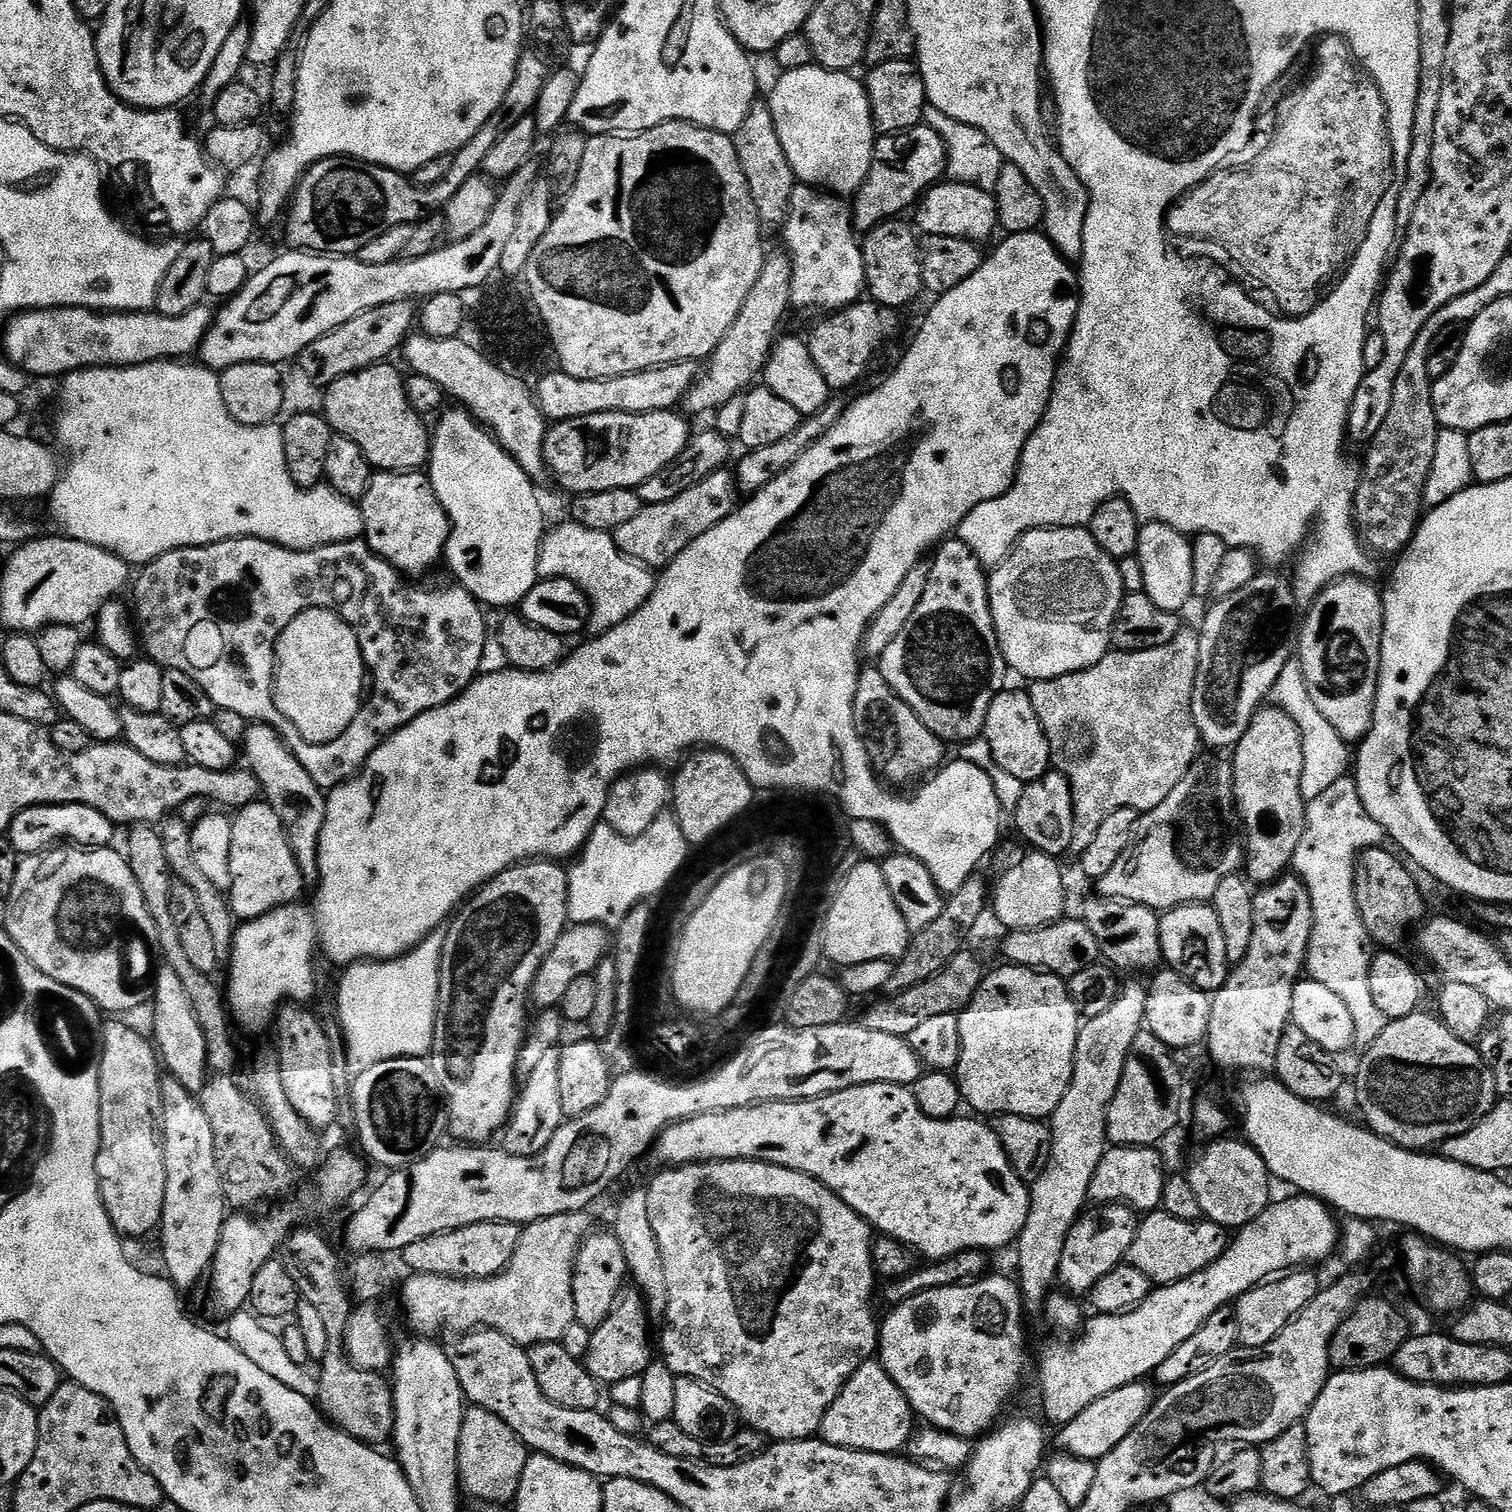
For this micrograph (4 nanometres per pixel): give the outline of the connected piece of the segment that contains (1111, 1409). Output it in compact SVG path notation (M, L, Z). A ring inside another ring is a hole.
M1144 1382L1127 1384L1090 1402L1090 1406L1086 1406L1086 1410L1078 1414L1078 1418L1074 1418L1057 1431L1060 1432L1056 1436L1056 1444L1060 1447L1057 1449L1074 1458L1099 1462L1106 1454L1110 1454L1110 1450L1114 1450L1114 1446L1118 1446L1118 1442L1122 1442L1122 1438L1126 1438L1126 1434L1130 1434L1130 1430L1134 1430L1134 1426L1138 1426L1138 1422L1142 1422L1144 1415L1152 1409L1154 1392L1146 1385Z

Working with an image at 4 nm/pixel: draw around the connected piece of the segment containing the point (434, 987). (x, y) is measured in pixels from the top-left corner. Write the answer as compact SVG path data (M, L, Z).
M444 932L429 934L418 947L412 948L397 960L361 962L343 969L340 993L336 996L336 1008L340 1011L338 1023L344 1034L344 1054L349 1073L359 1074L378 1066L378 1062L390 1062L407 1056L427 1057L432 1051L436 1007L438 1006L438 982L440 981L440 951L444 945Z

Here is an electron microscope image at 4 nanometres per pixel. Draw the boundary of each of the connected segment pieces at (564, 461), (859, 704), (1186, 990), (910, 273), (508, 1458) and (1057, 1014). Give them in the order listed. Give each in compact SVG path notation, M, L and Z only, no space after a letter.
M679 411L651 412L650 414L626 414L625 412L607 412L590 414L586 418L557 420L544 434L545 469L571 494L585 492L605 492L606 490L637 489L646 478L654 478L658 470L670 466L686 450L692 439L693 429L688 429L685 417Z
M868 667L861 671L858 678L858 690L854 694L854 706L852 707L854 726L857 733L863 734L862 739L865 748L868 749L868 759L872 761L873 769L889 785L915 785L931 777L945 763L945 741L933 734L921 722L918 714L914 714L914 710L906 706L906 702L902 702L902 698L890 686L890 682L886 682L879 667Z
M1160 970L1151 977L1152 981L1147 981L1146 987L1148 997L1146 998L1146 1014L1144 1015L1144 1028L1154 1034L1168 1048L1179 1050L1179 1048L1192 1048L1195 1044L1203 1045L1208 1039L1210 1030L1210 1010L1212 1001L1209 993L1196 988L1188 980L1171 970Z
M900 218L883 220L877 228L871 228L862 240L864 286L867 295L871 303L893 310L901 310L900 308L906 307L907 304L914 303L924 292L920 261L922 244L913 225L903 224L902 221Z
M469 1407L462 1422L462 1438L458 1438L458 1470L460 1487L465 1497L485 1500L488 1504L508 1504L515 1501L522 1472L526 1469L530 1449L520 1441L518 1434L485 1408Z
M1003 967L993 972L991 969L985 975L972 1001L959 1013L962 1058L954 1075L960 1083L963 1103L976 1111L973 1113L988 1118L1025 1116L1031 1120L1044 1120L1051 1117L1062 1098L1066 1098L1066 1090L1070 1090L1082 1017L1061 977L1051 976L1048 972L1031 972L1028 968Z

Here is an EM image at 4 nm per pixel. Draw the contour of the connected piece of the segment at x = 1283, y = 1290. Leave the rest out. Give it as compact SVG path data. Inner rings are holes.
M1289 1271L1287 1274L1281 1275L1275 1282L1259 1284L1257 1288L1250 1289L1246 1295L1235 1301L1238 1334L1243 1347L1261 1348L1274 1342L1274 1338L1278 1338L1278 1334L1282 1334L1282 1330L1286 1330L1289 1322L1294 1317L1300 1316L1302 1310L1306 1310L1306 1306L1310 1306L1310 1302L1314 1302L1314 1298L1320 1293L1322 1281L1312 1272L1315 1271Z

